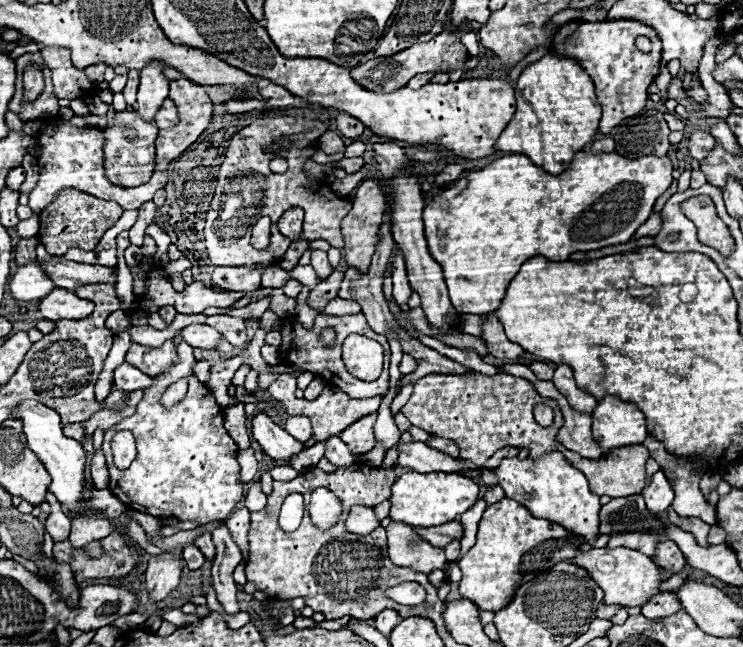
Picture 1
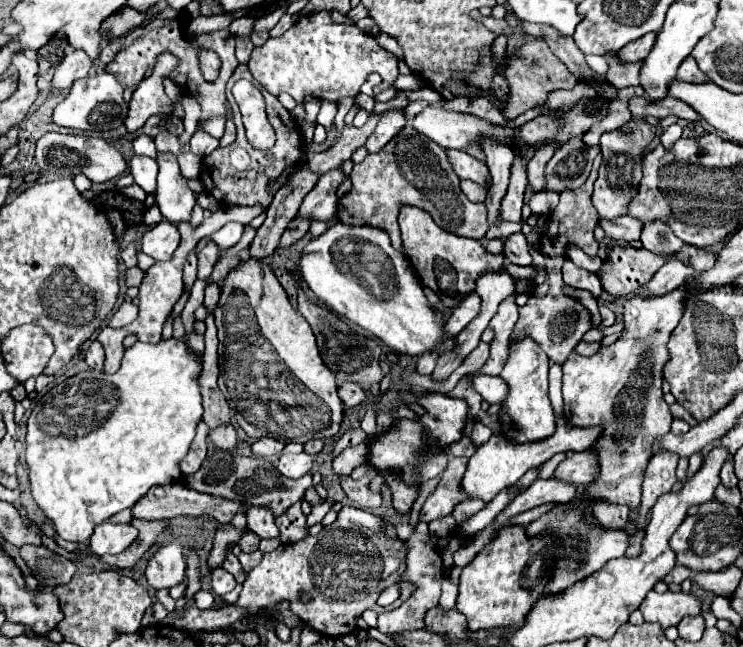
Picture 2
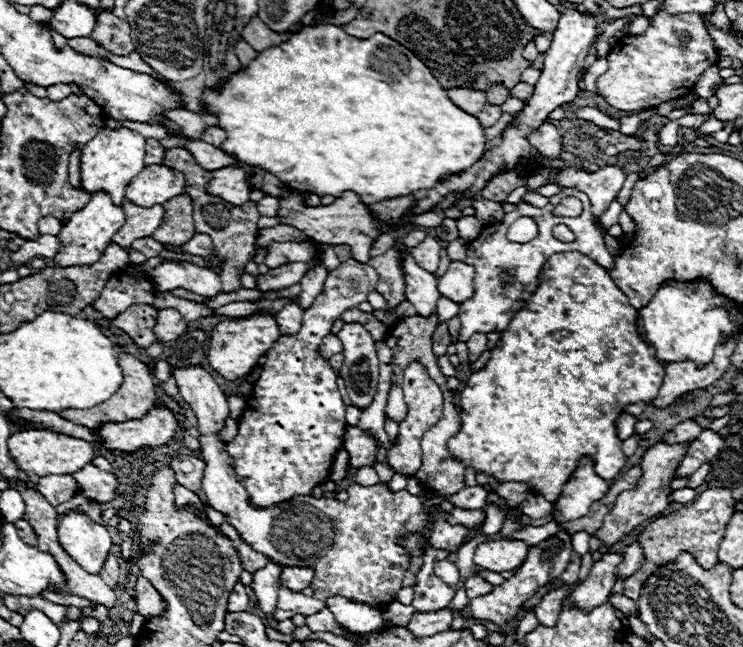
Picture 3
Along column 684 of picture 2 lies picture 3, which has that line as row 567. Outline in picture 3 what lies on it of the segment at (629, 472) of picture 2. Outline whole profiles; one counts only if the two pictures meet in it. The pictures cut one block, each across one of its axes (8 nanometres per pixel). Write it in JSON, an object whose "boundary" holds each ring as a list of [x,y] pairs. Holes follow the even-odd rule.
{"boundary":[[[292,566],[292,568],[284,568],[284,570],[282,570],[282,574],[280,574],[280,584],[282,584],[282,586],[288,586],[288,590],[302,592],[306,586],[310,586],[312,578],[314,578],[314,570],[312,570],[312,568]]]}

